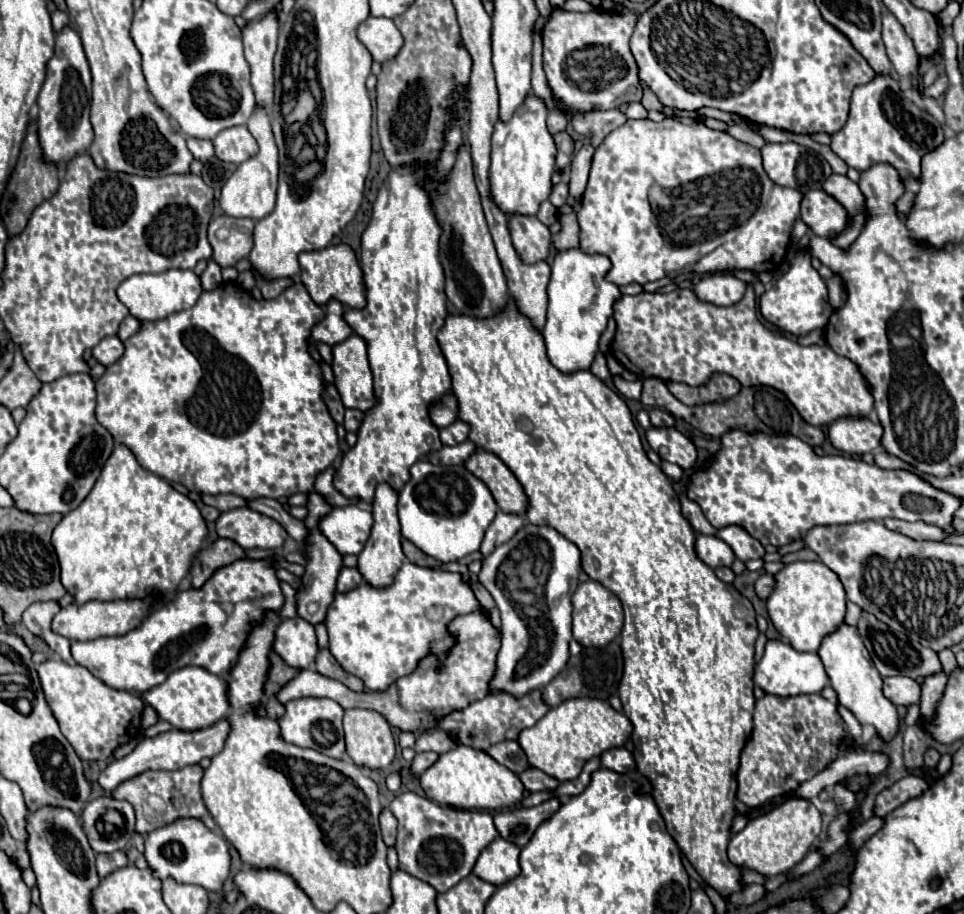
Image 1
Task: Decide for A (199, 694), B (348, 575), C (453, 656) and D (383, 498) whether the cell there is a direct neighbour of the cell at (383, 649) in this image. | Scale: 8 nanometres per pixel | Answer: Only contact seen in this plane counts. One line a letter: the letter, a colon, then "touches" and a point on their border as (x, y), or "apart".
A: apart
B: touches (350, 589)
C: touches (430, 654)
D: touches (391, 582)

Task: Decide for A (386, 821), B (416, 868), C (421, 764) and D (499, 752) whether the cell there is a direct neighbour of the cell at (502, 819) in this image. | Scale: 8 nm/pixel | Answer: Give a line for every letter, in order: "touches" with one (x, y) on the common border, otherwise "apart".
A: apart
B: touches (494, 825)
C: apart
D: apart

